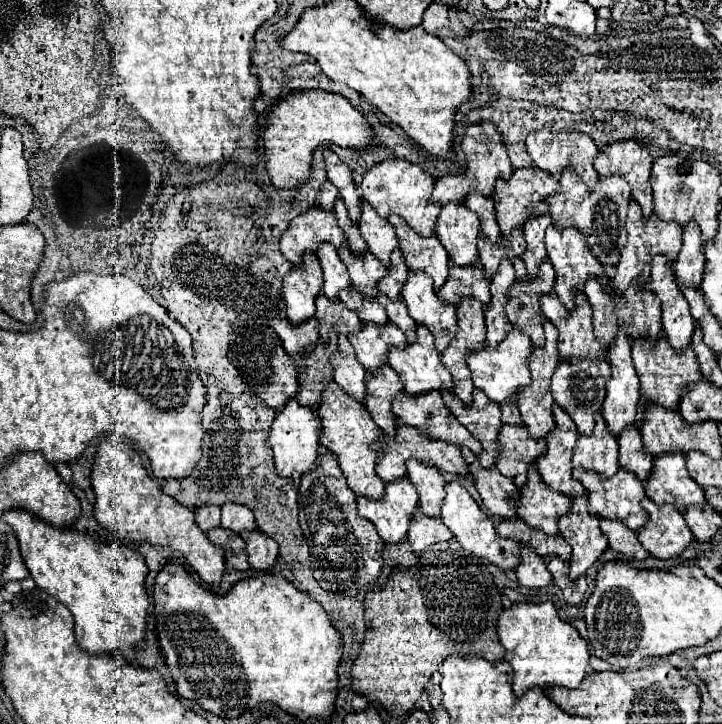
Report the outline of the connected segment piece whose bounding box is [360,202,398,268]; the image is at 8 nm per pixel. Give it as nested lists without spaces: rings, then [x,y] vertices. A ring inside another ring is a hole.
[[[362,202],[362,216],[360,216],[360,232],[366,240],[370,252],[390,268],[390,254],[398,248],[398,240],[394,236],[394,226],[376,214],[368,202]]]

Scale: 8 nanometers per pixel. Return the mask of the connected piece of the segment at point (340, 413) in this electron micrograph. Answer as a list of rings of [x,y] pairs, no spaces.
[[[332,382],[330,386],[324,388],[324,398],[318,408],[318,414],[322,418],[320,444],[324,444],[332,454],[338,456],[338,462],[340,462],[340,468],[348,482],[348,488],[356,496],[380,500],[384,496],[386,484],[378,478],[374,468],[376,468],[376,462],[384,456],[384,452],[372,450],[372,444],[380,442],[384,438],[384,432],[376,426],[376,422],[372,420],[368,410],[364,410],[364,406],[360,402],[354,402],[352,398],[348,398],[348,394],[344,394],[344,390],[340,390],[340,386],[336,386],[336,382]]]

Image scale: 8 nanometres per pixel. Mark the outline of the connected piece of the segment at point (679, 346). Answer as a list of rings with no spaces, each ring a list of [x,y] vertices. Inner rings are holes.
[[[656,256],[652,260],[648,288],[662,302],[662,326],[666,332],[666,340],[676,352],[684,352],[690,346],[696,326],[694,318],[688,314],[688,302],[682,290],[676,286],[672,268],[668,266],[668,260],[664,256]]]

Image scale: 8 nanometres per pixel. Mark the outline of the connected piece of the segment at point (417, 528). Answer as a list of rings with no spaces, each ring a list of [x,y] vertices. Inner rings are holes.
[[[422,512],[414,514],[408,530],[408,542],[414,552],[424,552],[428,546],[436,542],[448,542],[452,538],[452,532],[438,518],[426,518]]]

